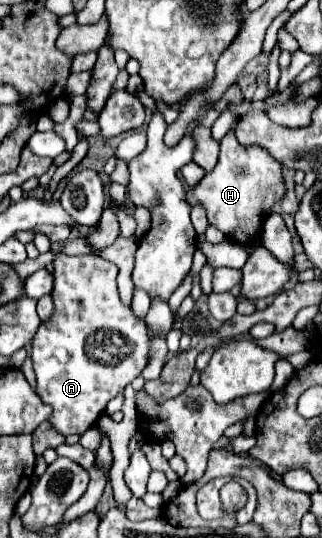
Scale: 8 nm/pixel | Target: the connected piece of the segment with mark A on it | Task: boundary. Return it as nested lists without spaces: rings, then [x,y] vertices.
[[[64,243],[50,245],[54,255],[54,287],[50,293],[54,315],[40,323],[30,357],[36,371],[36,393],[52,409],[48,423],[58,427],[62,435],[82,435],[106,403],[146,367],[148,329],[122,305],[114,263],[92,255],[70,257],[62,249]]]

